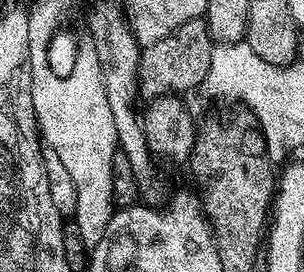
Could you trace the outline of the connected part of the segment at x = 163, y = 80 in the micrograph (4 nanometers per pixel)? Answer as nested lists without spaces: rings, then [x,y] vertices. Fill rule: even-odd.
[[[204,18],[187,21],[179,25],[179,29],[167,33],[167,37],[159,42],[148,44],[141,52],[141,64],[137,74],[140,94],[150,101],[160,95],[186,93],[192,87],[200,88],[207,77],[207,69],[211,69],[214,46]]]

